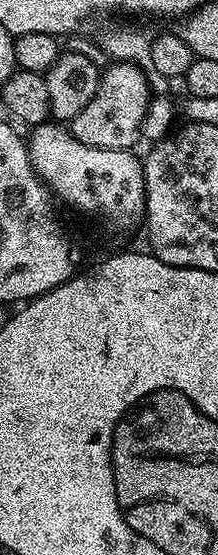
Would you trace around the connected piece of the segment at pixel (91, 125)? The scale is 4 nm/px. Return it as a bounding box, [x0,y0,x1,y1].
[67,61,151,151]

